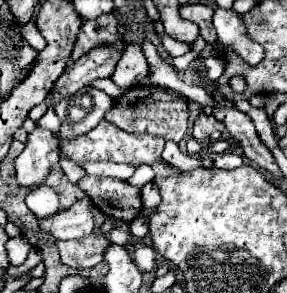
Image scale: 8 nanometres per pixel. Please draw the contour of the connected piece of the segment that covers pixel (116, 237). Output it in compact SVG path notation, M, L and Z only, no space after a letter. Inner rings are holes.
M112 230L110 234L106 234L114 244L118 244L118 246L124 246L124 248L128 248L130 244L132 244L132 238L130 238L130 234L128 232L124 232L124 230Z

